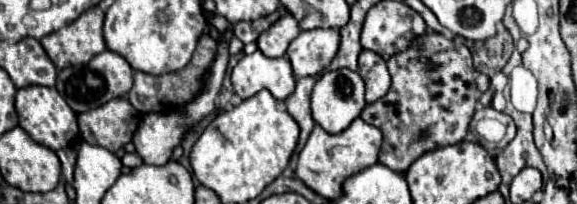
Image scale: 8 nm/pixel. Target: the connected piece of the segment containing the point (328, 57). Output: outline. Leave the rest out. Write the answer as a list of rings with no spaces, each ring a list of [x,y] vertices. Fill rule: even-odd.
[[[336,28],[302,30],[288,46],[288,58],[294,68],[294,76],[316,76],[336,56],[340,46],[340,32]]]

